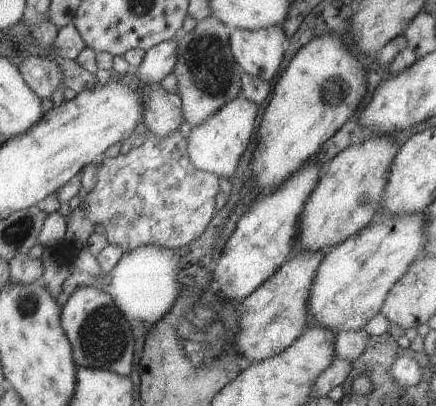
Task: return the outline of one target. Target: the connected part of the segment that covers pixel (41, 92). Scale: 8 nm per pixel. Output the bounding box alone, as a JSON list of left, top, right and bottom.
[16,56,62,99]

